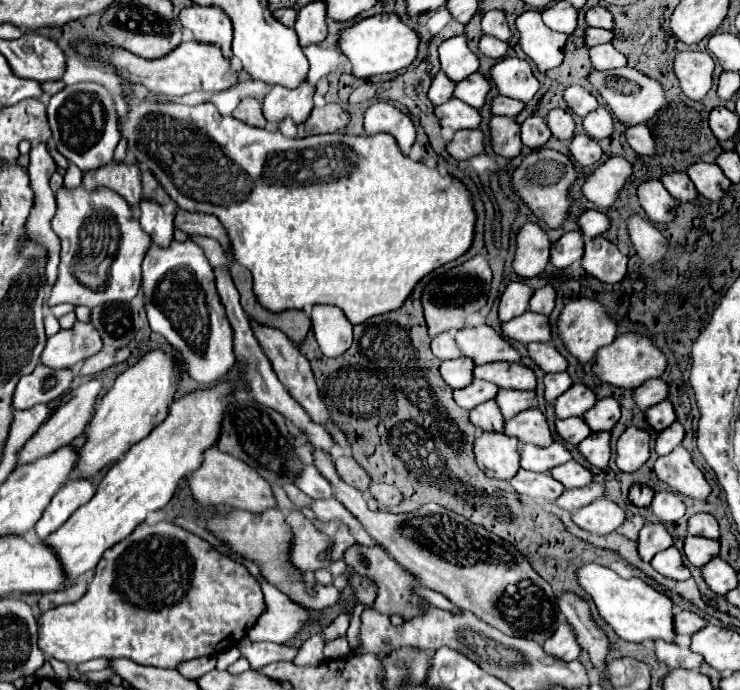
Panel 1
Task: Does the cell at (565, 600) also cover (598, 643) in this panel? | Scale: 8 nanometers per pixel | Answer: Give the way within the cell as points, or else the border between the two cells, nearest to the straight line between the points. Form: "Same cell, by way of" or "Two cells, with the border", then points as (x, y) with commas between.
Same cell, by way of (568, 609), (593, 643)

